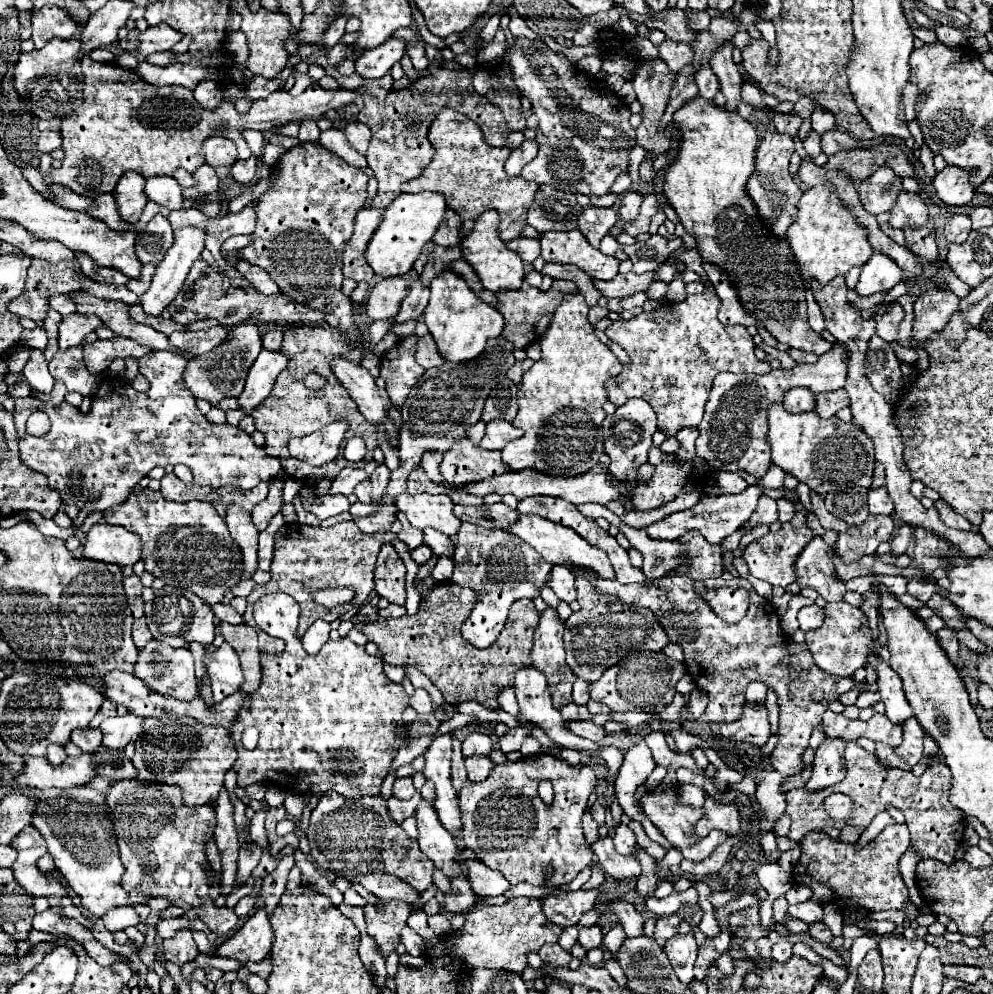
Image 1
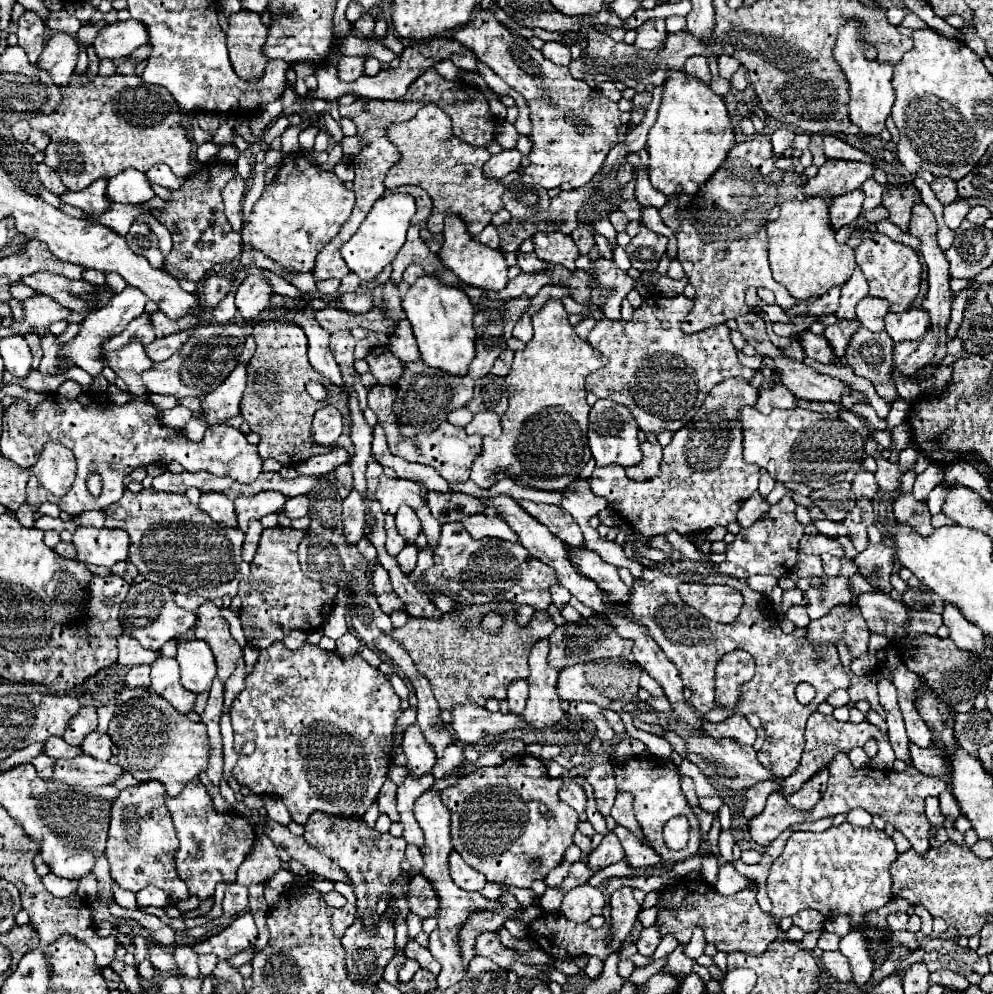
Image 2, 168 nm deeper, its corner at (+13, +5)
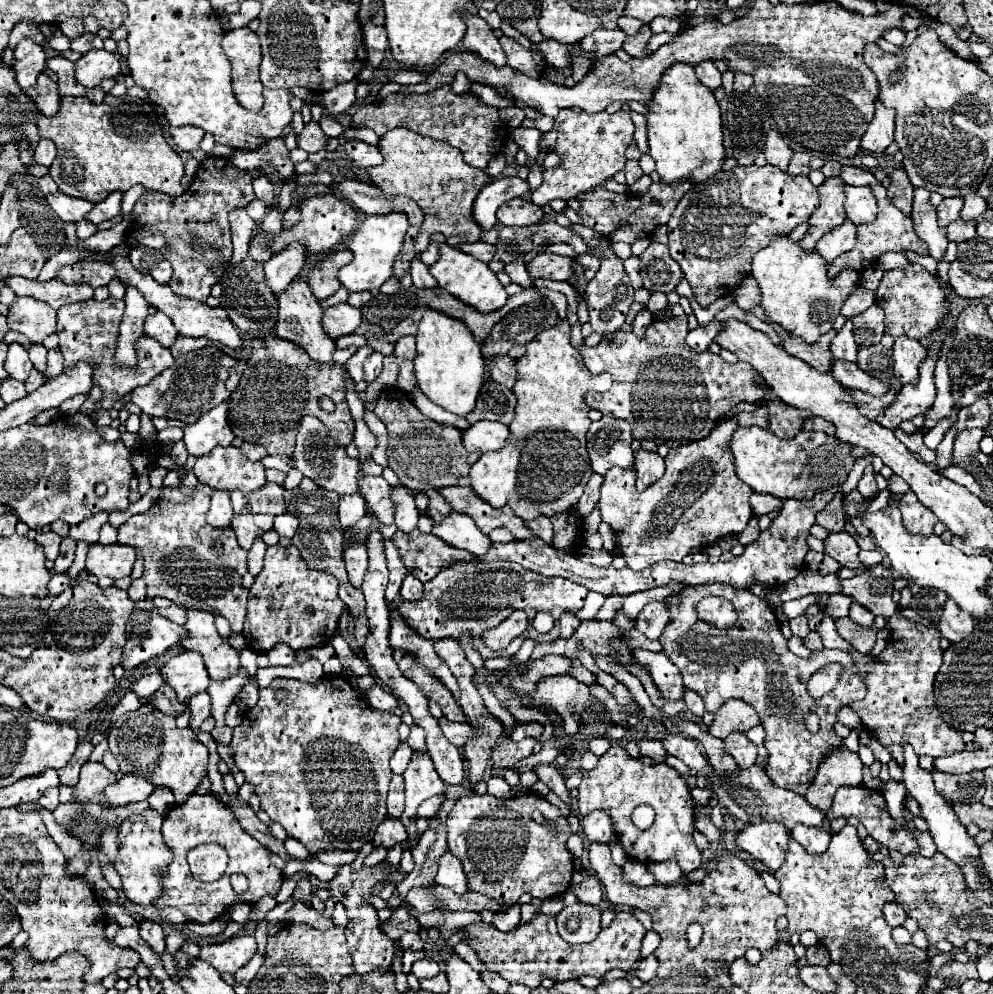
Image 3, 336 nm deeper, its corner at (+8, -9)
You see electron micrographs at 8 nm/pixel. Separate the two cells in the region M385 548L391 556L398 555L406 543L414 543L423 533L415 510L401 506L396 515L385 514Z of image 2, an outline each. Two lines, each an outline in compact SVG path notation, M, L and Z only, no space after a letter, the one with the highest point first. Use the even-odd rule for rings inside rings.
M405 505L401 506L395 515L395 527L398 532L404 537L407 543L414 543L418 536L423 533L420 519L415 510Z
M385 514L384 523L386 529L385 548L391 556L395 557L406 546L407 541L395 527L395 515Z

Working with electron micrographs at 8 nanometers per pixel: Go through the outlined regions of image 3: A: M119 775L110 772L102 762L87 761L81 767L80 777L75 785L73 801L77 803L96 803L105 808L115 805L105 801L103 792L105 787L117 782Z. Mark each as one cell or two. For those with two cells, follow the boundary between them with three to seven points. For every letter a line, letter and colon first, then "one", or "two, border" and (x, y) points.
A: one

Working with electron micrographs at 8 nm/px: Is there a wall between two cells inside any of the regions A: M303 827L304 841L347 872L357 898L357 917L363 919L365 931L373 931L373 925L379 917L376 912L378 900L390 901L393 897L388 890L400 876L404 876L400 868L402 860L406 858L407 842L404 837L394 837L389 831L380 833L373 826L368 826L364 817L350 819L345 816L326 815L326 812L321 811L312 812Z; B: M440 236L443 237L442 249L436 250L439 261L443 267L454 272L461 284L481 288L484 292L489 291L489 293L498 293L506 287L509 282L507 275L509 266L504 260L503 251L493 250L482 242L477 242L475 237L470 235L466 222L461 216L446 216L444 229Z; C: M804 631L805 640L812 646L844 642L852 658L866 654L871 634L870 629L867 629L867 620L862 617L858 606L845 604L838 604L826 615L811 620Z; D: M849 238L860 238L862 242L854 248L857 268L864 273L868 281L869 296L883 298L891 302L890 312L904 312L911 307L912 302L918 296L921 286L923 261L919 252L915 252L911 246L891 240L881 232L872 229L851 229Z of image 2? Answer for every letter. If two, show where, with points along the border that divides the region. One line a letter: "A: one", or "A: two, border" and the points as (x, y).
A: one
B: one
C: one
D: one

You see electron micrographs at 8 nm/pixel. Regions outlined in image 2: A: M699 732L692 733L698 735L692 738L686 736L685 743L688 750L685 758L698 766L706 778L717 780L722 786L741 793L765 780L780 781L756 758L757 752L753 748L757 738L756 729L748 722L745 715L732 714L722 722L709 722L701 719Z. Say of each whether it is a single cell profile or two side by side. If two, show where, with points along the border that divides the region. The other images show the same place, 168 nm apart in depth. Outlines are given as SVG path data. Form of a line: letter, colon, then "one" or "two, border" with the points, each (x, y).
A: two, border (699, 733), (714, 738), (734, 739), (740, 743), (752, 746)

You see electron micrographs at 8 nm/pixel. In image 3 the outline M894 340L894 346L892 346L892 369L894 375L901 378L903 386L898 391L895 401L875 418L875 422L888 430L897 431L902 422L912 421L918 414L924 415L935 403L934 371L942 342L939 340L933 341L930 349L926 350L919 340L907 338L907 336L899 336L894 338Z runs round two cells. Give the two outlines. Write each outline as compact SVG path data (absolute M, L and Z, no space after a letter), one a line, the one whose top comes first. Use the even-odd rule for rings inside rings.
M899 336L894 338L892 369L895 376L901 378L903 385L917 383L920 364L924 362L927 351L919 340Z
M933 341L924 362L920 364L917 383L903 385L895 401L875 418L875 422L897 431L902 422L912 421L918 414L924 415L933 406L936 398L934 371L941 347L941 341Z

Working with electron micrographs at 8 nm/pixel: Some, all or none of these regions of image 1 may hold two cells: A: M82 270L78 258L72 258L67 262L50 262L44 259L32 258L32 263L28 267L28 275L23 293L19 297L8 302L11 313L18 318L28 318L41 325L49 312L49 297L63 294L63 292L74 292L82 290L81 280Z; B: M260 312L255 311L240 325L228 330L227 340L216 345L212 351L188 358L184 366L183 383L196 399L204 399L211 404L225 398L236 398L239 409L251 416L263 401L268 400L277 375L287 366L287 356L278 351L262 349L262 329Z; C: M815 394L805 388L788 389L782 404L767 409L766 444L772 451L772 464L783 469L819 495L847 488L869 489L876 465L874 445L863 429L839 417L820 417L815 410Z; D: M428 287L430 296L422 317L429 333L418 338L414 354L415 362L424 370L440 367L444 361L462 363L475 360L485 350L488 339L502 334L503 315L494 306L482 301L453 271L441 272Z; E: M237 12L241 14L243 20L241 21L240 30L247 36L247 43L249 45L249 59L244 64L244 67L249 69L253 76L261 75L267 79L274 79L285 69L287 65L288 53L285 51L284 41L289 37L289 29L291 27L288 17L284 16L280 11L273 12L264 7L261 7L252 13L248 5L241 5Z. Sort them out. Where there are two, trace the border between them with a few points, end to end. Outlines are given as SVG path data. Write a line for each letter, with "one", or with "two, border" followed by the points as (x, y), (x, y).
A: one
B: two, border (262, 349), (248, 369), (243, 387), (235, 397)
C: two, border (781, 405), (793, 413), (807, 410), (813, 411)
D: two, border (429, 333), (434, 340), (439, 355), (444, 360)
E: one

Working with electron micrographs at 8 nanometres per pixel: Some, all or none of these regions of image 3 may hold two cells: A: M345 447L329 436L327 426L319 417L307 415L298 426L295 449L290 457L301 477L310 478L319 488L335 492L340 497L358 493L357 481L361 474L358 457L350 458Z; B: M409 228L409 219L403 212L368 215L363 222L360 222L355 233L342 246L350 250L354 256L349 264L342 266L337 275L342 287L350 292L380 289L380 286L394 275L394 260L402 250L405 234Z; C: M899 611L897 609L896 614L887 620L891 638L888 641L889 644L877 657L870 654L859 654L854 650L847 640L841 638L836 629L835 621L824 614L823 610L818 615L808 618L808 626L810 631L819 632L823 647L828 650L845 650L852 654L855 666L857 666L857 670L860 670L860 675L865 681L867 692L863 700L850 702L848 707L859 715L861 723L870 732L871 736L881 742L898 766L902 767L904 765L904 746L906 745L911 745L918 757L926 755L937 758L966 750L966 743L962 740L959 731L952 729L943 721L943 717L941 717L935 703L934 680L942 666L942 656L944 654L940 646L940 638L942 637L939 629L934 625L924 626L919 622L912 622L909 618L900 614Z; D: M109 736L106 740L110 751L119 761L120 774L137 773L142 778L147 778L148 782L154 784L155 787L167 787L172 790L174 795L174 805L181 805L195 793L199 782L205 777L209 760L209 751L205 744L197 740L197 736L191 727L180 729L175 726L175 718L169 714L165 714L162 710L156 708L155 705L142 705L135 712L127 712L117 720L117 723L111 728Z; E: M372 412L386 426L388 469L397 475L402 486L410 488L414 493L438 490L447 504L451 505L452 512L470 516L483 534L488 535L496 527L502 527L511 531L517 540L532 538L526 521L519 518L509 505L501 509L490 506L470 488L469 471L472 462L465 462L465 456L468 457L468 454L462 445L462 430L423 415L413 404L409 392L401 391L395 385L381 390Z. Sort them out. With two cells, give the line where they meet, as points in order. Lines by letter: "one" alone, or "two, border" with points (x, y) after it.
A: one
B: one
C: one
D: one
E: two, border (469, 487), (447, 485), (441, 487), (438, 491)

